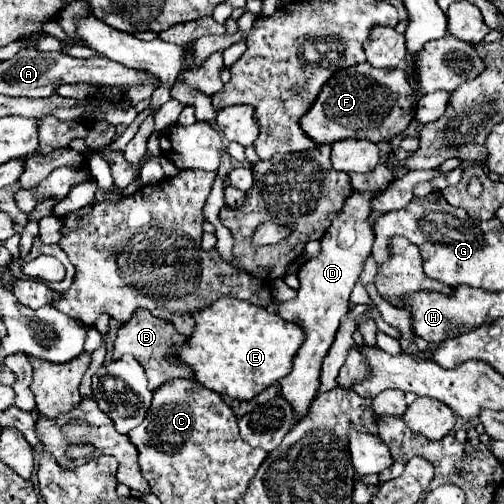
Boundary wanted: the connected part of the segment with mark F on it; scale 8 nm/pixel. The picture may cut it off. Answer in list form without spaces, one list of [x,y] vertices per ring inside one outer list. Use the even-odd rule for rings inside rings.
[[[365,62],[343,68],[331,76],[311,106],[311,112],[303,116],[303,130],[317,144],[333,144],[343,138],[363,138],[375,144],[389,142],[409,126],[413,116],[405,114],[407,108],[411,108],[411,88],[407,88],[407,76],[403,76],[403,70],[379,70]]]

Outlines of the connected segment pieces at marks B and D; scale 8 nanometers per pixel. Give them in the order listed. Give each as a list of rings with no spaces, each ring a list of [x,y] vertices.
[[[139,310],[135,312],[135,316],[125,322],[119,330],[117,330],[117,338],[115,338],[115,350],[113,350],[113,358],[121,358],[123,354],[131,354],[139,360],[139,364],[145,368],[145,374],[147,374],[147,380],[149,380],[149,388],[151,392],[155,392],[159,386],[163,386],[165,382],[169,380],[175,380],[175,378],[191,378],[193,380],[193,370],[179,362],[171,362],[167,358],[173,356],[173,348],[175,346],[183,346],[185,344],[185,336],[179,336],[179,332],[175,332],[175,328],[167,322],[163,322],[161,318],[153,316],[151,312],[147,310]]]
[[[353,190],[345,198],[343,208],[335,214],[329,230],[321,238],[319,256],[307,260],[297,272],[299,282],[301,282],[297,296],[289,302],[281,302],[279,306],[275,306],[275,312],[281,318],[285,318],[287,322],[297,322],[305,330],[305,342],[295,354],[293,370],[283,380],[279,380],[281,394],[287,402],[291,402],[297,416],[303,416],[309,408],[309,402],[317,396],[321,360],[333,344],[339,322],[349,310],[349,294],[351,294],[359,274],[363,272],[365,260],[371,256],[371,248],[373,248],[373,240],[375,240],[373,228],[369,222],[371,202],[381,194],[383,194],[383,190],[381,192],[379,190],[377,192]]]

